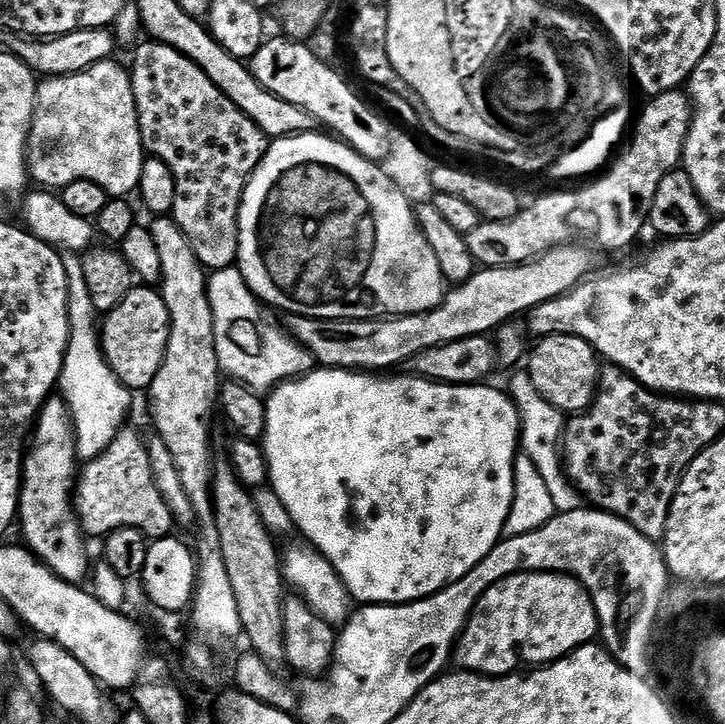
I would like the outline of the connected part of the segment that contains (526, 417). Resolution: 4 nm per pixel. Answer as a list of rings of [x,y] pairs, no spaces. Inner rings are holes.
[[[520,370],[516,374],[517,376],[506,385],[506,391],[511,396],[520,415],[519,447],[522,449],[522,455],[530,458],[530,462],[534,462],[534,467],[543,479],[546,491],[550,493],[557,513],[578,510],[582,507],[582,497],[575,484],[568,479],[566,460],[562,455],[562,441],[566,427],[565,413],[550,406],[550,402],[546,402],[546,398],[542,398],[542,394],[538,394],[527,371]]]

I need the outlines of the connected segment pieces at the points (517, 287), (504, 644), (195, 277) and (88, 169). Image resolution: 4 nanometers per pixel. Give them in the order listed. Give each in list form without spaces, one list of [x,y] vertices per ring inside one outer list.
[[[563,244],[560,248],[551,248],[543,252],[535,260],[527,260],[525,264],[511,264],[508,268],[485,268],[464,280],[456,289],[445,291],[444,301],[434,310],[426,310],[422,314],[406,314],[405,316],[379,316],[373,320],[319,320],[309,316],[283,317],[284,330],[294,337],[302,347],[310,350],[313,361],[326,368],[346,368],[363,370],[373,374],[381,370],[396,370],[399,364],[407,365],[422,350],[430,350],[434,346],[442,346],[446,342],[458,342],[458,338],[471,336],[488,336],[495,333],[501,324],[515,321],[532,311],[542,302],[556,300],[565,296],[572,288],[577,288],[583,280],[593,275],[597,253],[591,247],[578,244]]]
[[[519,572],[516,576],[499,580],[482,594],[482,598],[478,598],[460,639],[456,641],[454,664],[457,669],[482,676],[506,676],[525,666],[543,666],[561,660],[575,648],[593,643],[599,630],[594,602],[573,576],[563,576],[561,572]]]
[[[155,217],[148,226],[151,230],[151,238],[153,238],[155,245],[157,245],[158,258],[161,259],[162,278],[160,279],[159,292],[166,302],[167,312],[170,314],[171,330],[170,338],[167,342],[166,354],[162,358],[162,366],[158,366],[158,374],[154,374],[154,382],[146,389],[146,396],[148,396],[148,412],[152,415],[152,424],[155,435],[162,438],[162,442],[166,444],[204,444],[204,436],[210,431],[208,419],[212,416],[212,407],[215,409],[218,404],[218,397],[222,385],[222,373],[220,370],[220,363],[218,362],[217,344],[214,342],[214,316],[210,308],[208,287],[207,287],[207,273],[204,266],[201,264],[197,255],[194,254],[193,248],[189,244],[189,240],[185,238],[184,232],[176,224],[173,217]]]
[[[109,58],[69,76],[39,81],[24,162],[41,189],[63,190],[70,182],[98,182],[109,197],[128,198],[139,189],[146,159],[140,115],[127,67]]]

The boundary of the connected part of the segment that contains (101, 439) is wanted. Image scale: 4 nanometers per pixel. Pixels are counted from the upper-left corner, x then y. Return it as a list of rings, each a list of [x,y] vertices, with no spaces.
[[[76,254],[65,255],[64,265],[70,338],[66,346],[66,358],[62,362],[58,392],[66,402],[72,431],[76,434],[77,457],[87,462],[102,455],[106,446],[110,446],[120,429],[125,427],[127,420],[124,419],[132,408],[133,393],[117,378],[114,370],[110,370],[108,359],[104,357],[104,350],[100,347],[101,325],[86,286],[81,257]]]

